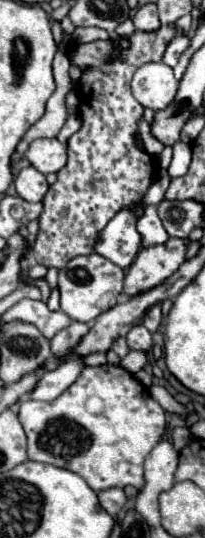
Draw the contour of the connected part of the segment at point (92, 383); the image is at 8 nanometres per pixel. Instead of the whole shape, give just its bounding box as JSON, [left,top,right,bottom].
[19,365,167,491]

